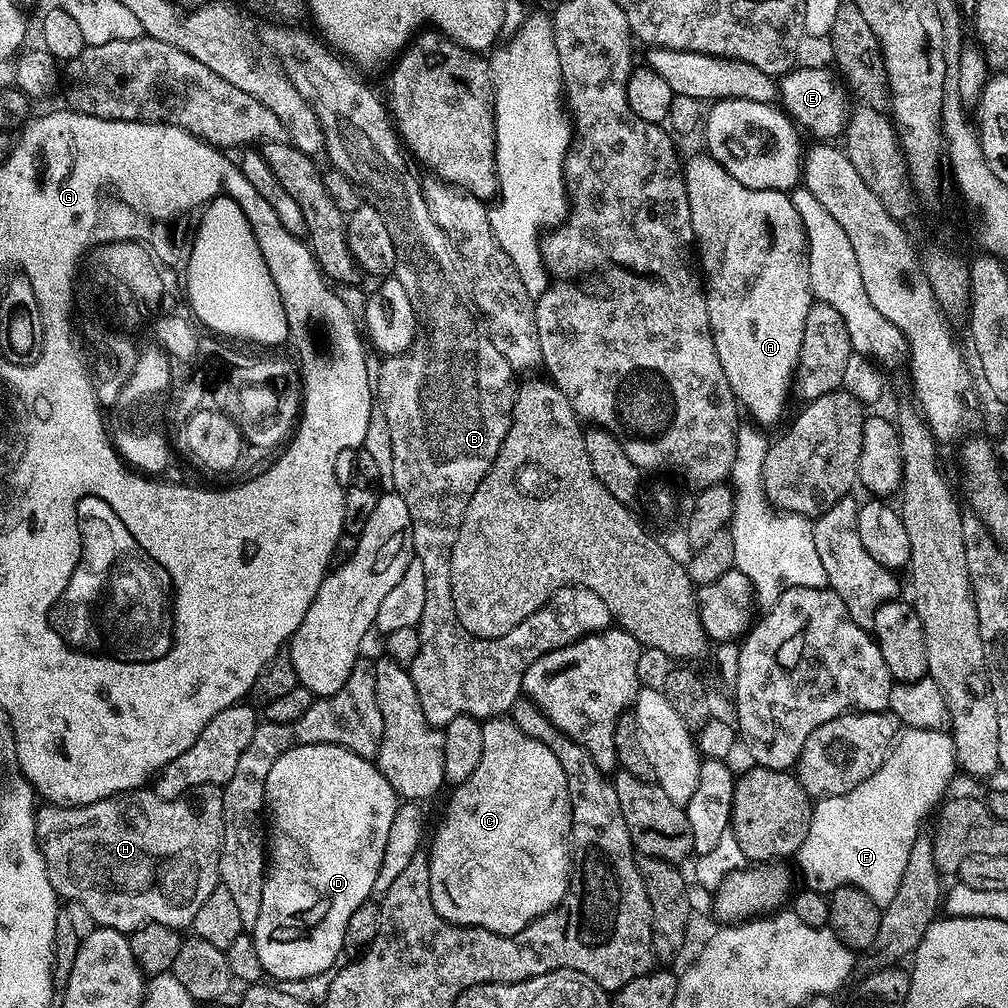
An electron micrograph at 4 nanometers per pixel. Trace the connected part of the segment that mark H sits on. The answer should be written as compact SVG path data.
M203 784L197 788L190 788L184 795L167 800L156 795L155 791L147 787L133 788L130 792L120 792L116 796L107 796L98 802L89 804L73 804L61 806L59 804L45 803L36 810L36 845L40 847L40 853L44 855L46 870L50 882L54 886L57 897L65 901L73 900L82 902L86 910L90 910L90 918L96 920L102 928L113 928L125 934L131 934L143 924L161 924L177 930L189 927L202 907L202 902L210 898L210 890L214 890L220 883L220 844L224 840L224 807L222 806L223 791L217 785Z

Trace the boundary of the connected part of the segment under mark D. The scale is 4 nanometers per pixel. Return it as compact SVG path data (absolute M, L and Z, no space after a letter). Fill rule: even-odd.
M300 742L295 748L283 752L278 762L270 766L270 774L266 774L264 798L266 812L270 817L270 847L266 852L262 910L258 910L258 922L250 930L250 935L258 950L258 959L262 962L265 973L269 977L273 976L273 981L310 979L311 976L320 975L331 968L336 957L345 951L346 922L350 922L350 914L354 914L358 906L369 903L373 895L374 878L378 878L378 866L382 866L382 854L386 850L386 838L390 838L390 822L394 822L398 797L371 759L354 754L337 744Z

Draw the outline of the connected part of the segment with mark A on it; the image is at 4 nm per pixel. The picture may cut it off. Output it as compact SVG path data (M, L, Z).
M692 184L692 199L689 200L692 229L698 245L698 264L702 269L703 279L706 281L707 296L705 300L709 310L709 324L712 327L714 346L717 348L718 358L721 359L722 370L725 371L726 378L729 379L729 386L733 388L733 393L742 405L743 411L747 415L749 412L753 416L749 417L757 425L776 424L784 412L784 407L788 404L788 391L792 388L792 376L794 380L794 373L800 363L800 351L804 342L808 311L812 309L814 303L812 279L808 276L808 233L804 229L805 217L800 216L795 202L788 197L791 195L784 190L775 188L758 190L757 188L747 188L741 184L738 188L728 188L728 192L736 192L736 196L700 196L700 192L696 192L696 184Z

